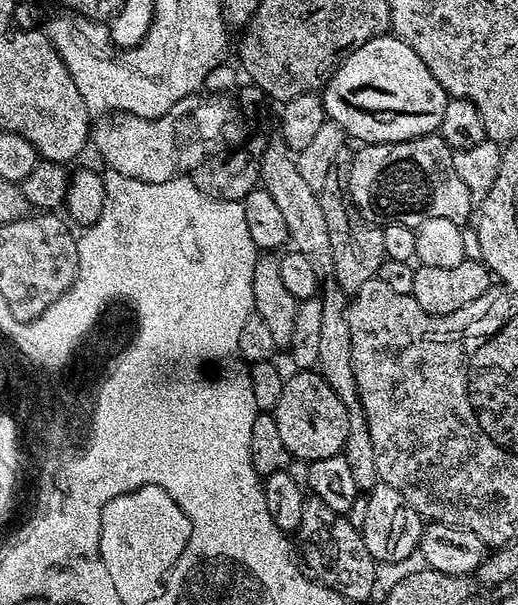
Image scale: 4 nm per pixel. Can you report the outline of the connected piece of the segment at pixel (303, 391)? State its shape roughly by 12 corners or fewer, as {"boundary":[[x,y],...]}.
{"boundary":[[318,370],[284,378],[273,412],[291,458],[340,454],[349,413]]}

